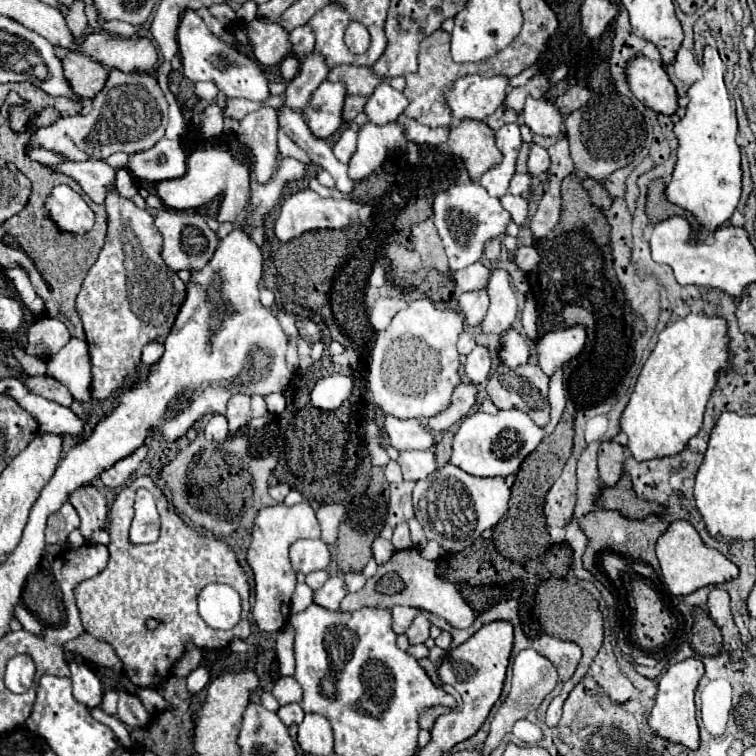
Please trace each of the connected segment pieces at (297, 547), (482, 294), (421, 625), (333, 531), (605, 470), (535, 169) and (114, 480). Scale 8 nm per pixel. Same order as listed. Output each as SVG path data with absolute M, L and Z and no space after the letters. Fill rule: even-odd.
M298 540L290 546L290 560L298 572L310 574L328 566L330 552L322 540Z
M478 290L478 292L466 292L458 296L458 308L464 314L464 320L468 326L478 326L482 324L486 310L488 310L488 292Z
M418 614L412 620L412 624L406 628L404 634L408 636L408 642L410 644L422 644L428 638L428 628L430 628L430 622L422 614Z
M324 504L318 508L318 524L322 528L322 540L334 544L338 538L338 524L344 518L346 510L340 504Z
M614 440L602 442L598 448L598 472L604 486L614 486L622 476L624 462L624 446Z
M532 144L530 148L530 154L528 154L528 174L530 176L538 176L542 172L546 172L550 166L550 156L544 148Z
M140 446L134 454L130 454L128 458L124 458L120 462L116 462L112 468L104 470L102 476L100 476L100 480L108 488L118 488L118 486L122 486L138 470L138 466L140 466L140 462L144 458L146 458L146 446Z

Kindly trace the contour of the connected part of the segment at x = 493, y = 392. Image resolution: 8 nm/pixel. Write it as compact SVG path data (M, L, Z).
M500 364L494 374L488 378L486 386L488 398L496 408L516 408L526 412L538 426L546 426L550 420L550 404L548 404L548 376L536 364L524 364L518 368L508 368Z

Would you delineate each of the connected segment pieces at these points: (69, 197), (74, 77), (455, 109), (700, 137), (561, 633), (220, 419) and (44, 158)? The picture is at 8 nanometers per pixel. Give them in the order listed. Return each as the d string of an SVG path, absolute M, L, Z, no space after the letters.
M54 186L44 202L44 208L60 232L82 236L94 226L94 212L82 196L68 186Z
M68 52L64 62L66 62L66 76L70 80L70 86L82 98L94 98L106 84L108 70L90 56L82 52Z
M476 74L458 78L452 88L446 90L444 100L454 120L484 120L498 106L502 106L508 92L508 78L492 76L482 78Z
M704 46L702 68L704 76L688 90L690 102L686 106L686 116L674 126L678 150L672 180L666 186L666 198L670 204L690 212L704 232L714 232L730 220L738 206L742 170L740 148L736 144L736 112L724 86L726 66L720 60L716 48Z
M556 578L544 580L544 582L540 584L538 594L536 594L534 612L536 612L536 616L538 616L538 622L540 622L540 626L542 626L542 632L546 632L548 636L560 638L560 640L576 642L576 644L582 648L582 660L580 660L574 676L564 682L562 692L550 702L550 706L548 706L548 710L546 710L546 726L558 726L558 720L560 720L560 716L562 716L562 704L564 704L564 700L568 698L568 694L572 692L572 688L582 680L582 676L586 674L586 670L590 668L594 656L598 654L598 650L600 650L600 646L602 646L602 638L604 638L602 614L600 614L600 610L598 610L598 602L596 602L586 590L580 590L578 586L568 584L566 580L556 580Z
M214 414L214 416L208 420L206 428L204 428L204 436L206 436L208 440L214 440L214 442L226 440L226 438L228 438L228 422L226 422L226 418L224 418L222 414Z
M38 148L38 150L28 150L28 156L34 160L34 162L40 162L40 164L52 164L52 162L64 162L64 158L62 156L58 156L58 154L54 154L54 152L48 152L48 150L42 150L42 148Z

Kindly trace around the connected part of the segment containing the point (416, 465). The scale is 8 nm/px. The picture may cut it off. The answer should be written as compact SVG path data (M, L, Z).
M432 450L400 452L398 464L402 468L404 480L414 480L414 482L428 478L428 474L432 474L436 470L436 458L434 458Z

